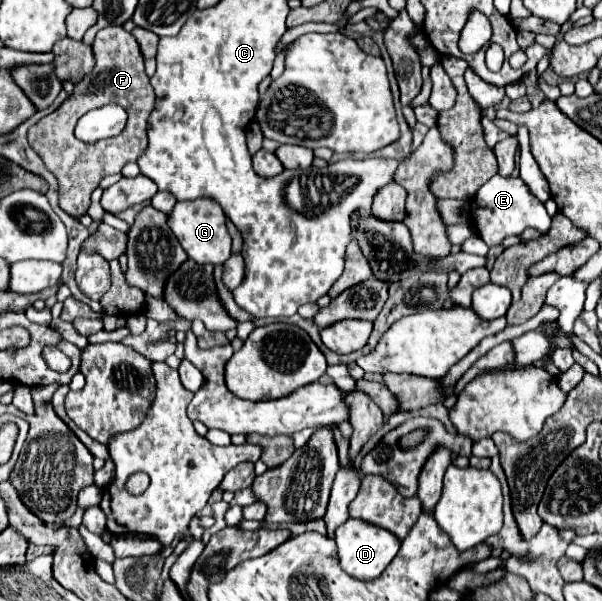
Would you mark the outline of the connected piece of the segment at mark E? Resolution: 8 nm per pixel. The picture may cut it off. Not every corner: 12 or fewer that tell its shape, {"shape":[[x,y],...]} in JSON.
{"shape":[[520,177],[490,178],[470,202],[488,246],[552,222]]}

